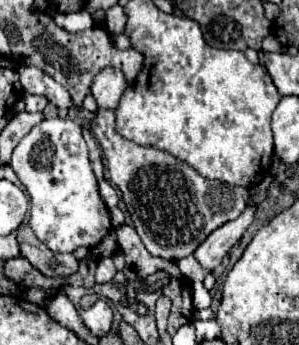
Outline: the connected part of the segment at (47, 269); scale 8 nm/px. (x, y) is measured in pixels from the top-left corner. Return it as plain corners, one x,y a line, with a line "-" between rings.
30,226
18,228
18,244
20,244
20,254
46,276
64,278
78,270
78,260
72,254
64,254
64,258
62,254
54,254
34,236

